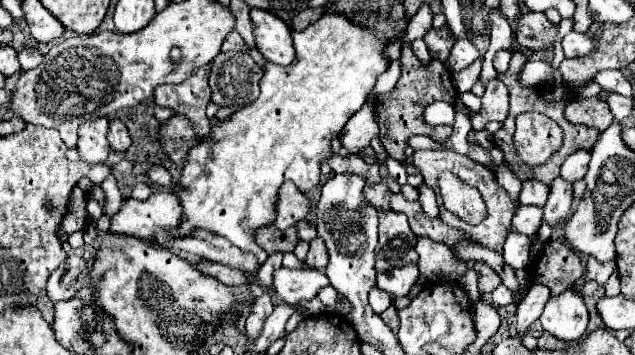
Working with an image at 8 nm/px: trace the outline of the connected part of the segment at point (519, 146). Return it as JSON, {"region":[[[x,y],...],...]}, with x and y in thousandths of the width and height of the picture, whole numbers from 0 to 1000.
{"region":[[[828,315],[813,330],[809,414],[819,448],[835,465],[854,465],[885,408],[885,363],[876,341],[847,315]]]}

